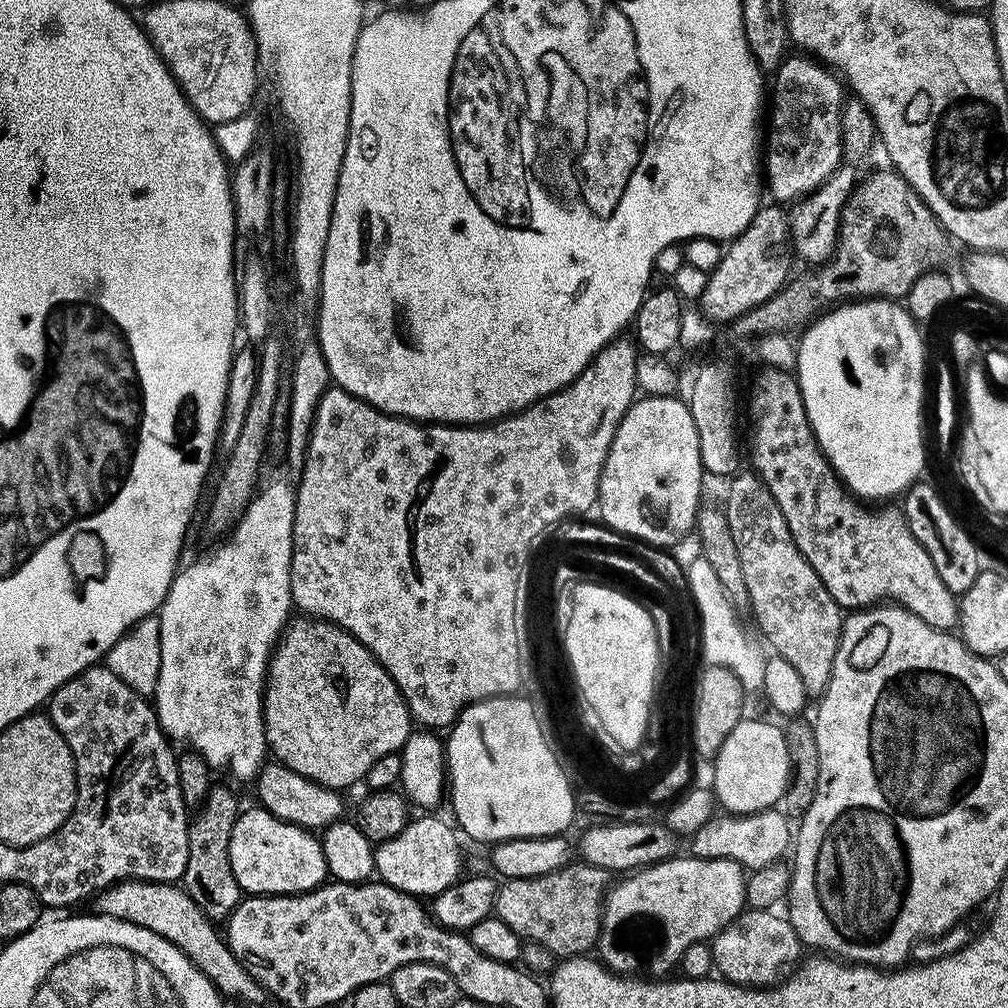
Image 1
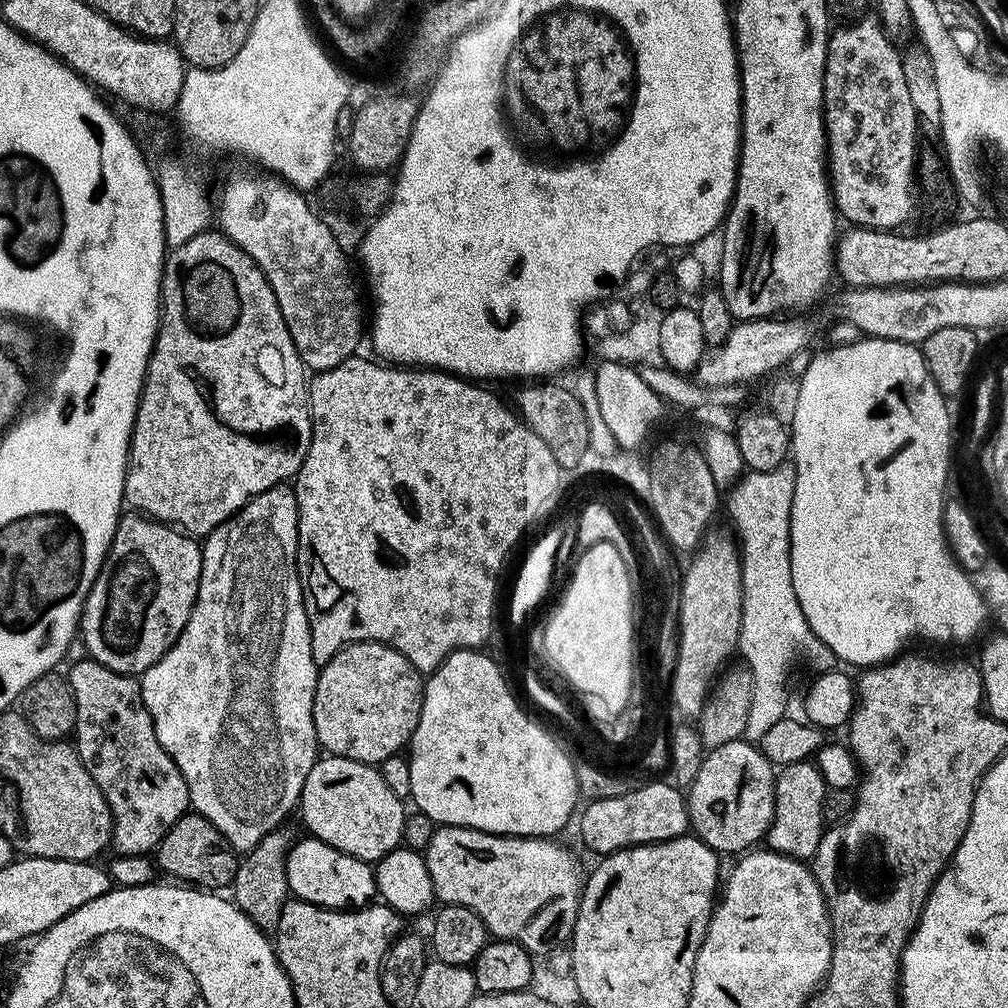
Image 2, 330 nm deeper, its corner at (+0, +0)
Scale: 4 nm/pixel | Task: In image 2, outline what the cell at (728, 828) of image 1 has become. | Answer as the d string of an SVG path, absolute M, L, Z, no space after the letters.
M815 763L783 765L776 777L776 805L766 835L767 847L801 862L811 861L812 855L818 850L818 842L826 831L825 795L826 785Z

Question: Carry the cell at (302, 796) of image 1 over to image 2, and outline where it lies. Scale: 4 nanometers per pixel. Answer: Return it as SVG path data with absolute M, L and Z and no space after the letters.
M324 754L317 759L316 765L306 774L306 782L302 786L298 816L304 819L304 824L309 828L315 839L334 846L334 850L342 850L359 860L375 862L401 847L404 839L404 812L405 801L394 794L386 786L379 767L363 764L350 758L342 758L331 754Z

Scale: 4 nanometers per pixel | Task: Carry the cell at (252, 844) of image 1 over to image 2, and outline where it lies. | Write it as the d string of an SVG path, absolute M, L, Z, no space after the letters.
M315 838L297 839L286 858L288 891L297 900L305 900L318 908L351 910L366 908L373 903L376 891L376 874L367 860L359 860L342 850L334 850L326 842Z

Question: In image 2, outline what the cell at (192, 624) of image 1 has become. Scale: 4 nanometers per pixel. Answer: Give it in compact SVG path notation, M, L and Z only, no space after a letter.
M291 483L276 484L270 490L258 494L248 505L241 508L235 516L222 522L202 540L202 574L198 586L198 598L182 634L170 646L170 650L157 664L150 666L139 677L142 702L154 722L158 742L170 754L178 766L188 787L188 802L194 812L208 819L224 837L229 849L247 854L264 835L281 827L287 816L293 815L300 803L302 786L306 774L310 774L318 759L318 745L314 730L314 690L318 666L312 657L310 646L310 626L304 609L304 588L300 585L300 575L296 569L296 543L298 542L298 502L296 490Z

